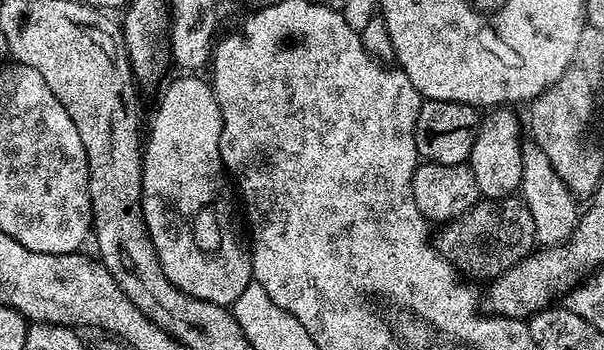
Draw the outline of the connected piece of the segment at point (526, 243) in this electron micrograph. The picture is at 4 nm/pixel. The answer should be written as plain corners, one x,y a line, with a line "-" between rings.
517,195
504,200
479,199
467,212
439,228
442,229
439,232
437,229
432,240
434,247
463,277
474,282
489,282
504,274
504,270
512,270
512,266
535,251
538,244
532,210
528,210
525,200

